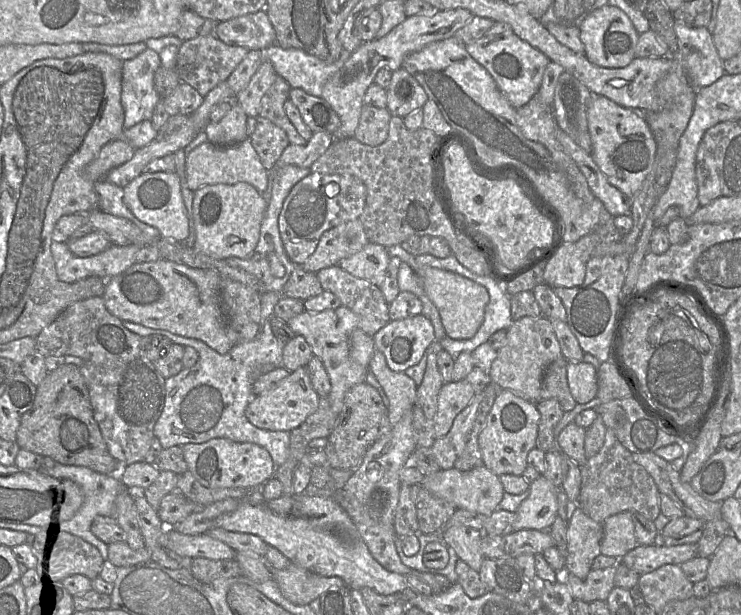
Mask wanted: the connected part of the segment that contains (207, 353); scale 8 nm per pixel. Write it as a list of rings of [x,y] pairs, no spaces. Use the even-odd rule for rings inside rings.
[[[261,319],[260,332],[255,339],[237,343],[224,355],[198,339],[182,337],[167,330],[152,329],[133,322],[122,322],[129,331],[141,337],[161,335],[183,347],[193,347],[199,354],[193,367],[184,368],[177,375],[166,379],[165,404],[154,427],[154,436],[159,439],[163,449],[226,438],[237,443],[254,443],[263,447],[271,455],[276,468],[287,460],[290,432],[260,429],[254,426],[245,414],[248,404],[255,396],[253,383],[261,376],[261,369],[264,366],[282,367],[285,343],[273,334],[270,321],[262,324]]]

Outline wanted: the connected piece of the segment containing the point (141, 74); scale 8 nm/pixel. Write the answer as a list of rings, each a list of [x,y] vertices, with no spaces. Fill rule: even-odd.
[[[148,47],[135,58],[123,61],[121,103],[124,129],[151,120],[161,99],[154,85],[155,72],[161,66],[159,54]]]

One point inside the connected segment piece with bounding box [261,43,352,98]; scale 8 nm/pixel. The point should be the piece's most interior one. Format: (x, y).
(301, 70)

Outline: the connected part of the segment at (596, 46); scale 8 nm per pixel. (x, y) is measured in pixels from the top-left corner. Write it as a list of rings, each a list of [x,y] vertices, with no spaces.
[[[607,4],[591,11],[579,26],[579,31],[585,49],[584,55],[597,66],[624,68],[635,58],[640,34],[629,17],[618,7]]]

